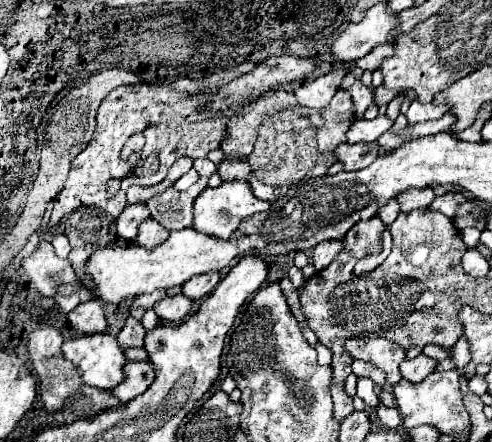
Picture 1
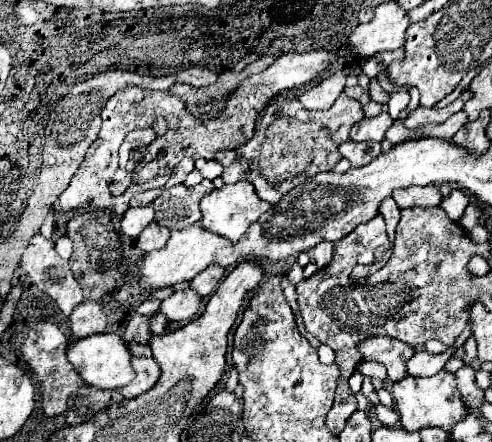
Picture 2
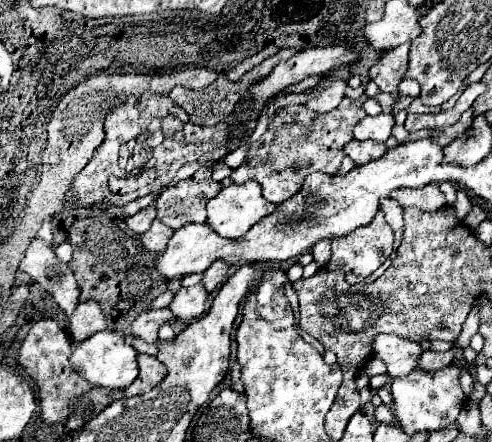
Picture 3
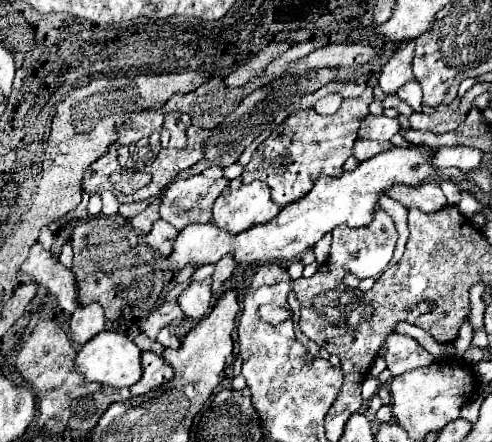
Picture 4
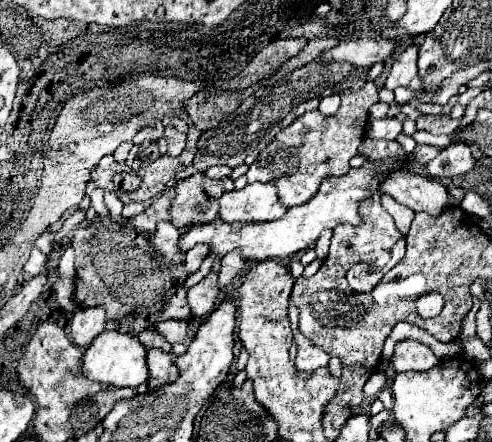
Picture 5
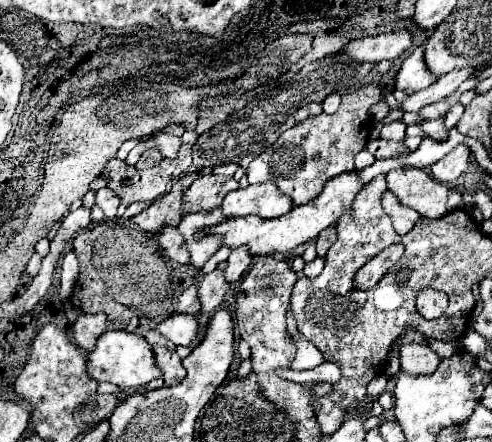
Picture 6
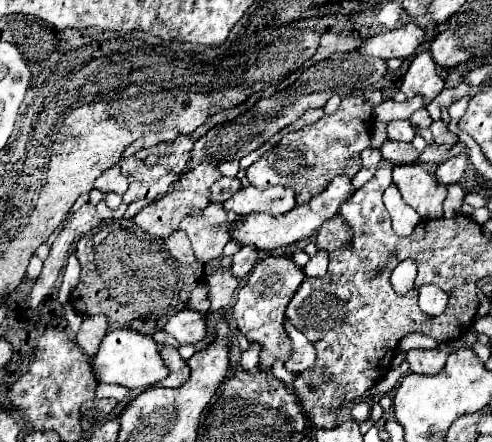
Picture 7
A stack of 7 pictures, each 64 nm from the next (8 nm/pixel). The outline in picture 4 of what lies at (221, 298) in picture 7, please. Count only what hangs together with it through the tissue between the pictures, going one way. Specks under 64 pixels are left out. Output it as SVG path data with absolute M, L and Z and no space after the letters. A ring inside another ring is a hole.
M206 278L204 282L194 282L190 284L180 296L178 296L178 306L184 312L186 318L194 318L200 320L208 314L210 302L212 302L212 290L210 290L210 278Z

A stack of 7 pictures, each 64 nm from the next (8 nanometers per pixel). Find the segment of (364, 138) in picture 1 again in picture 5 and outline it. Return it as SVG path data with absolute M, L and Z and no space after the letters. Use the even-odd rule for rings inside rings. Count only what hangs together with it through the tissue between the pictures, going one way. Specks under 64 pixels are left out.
M370 118L364 136L374 140L396 140L402 132L402 122L396 118Z

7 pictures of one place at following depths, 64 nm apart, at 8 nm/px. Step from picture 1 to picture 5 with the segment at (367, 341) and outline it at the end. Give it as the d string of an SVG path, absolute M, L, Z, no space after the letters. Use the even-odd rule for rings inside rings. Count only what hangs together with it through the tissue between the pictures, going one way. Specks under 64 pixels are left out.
M400 340L390 358L390 364L396 374L406 370L428 370L434 368L438 362L440 360L432 354L432 350L416 340Z

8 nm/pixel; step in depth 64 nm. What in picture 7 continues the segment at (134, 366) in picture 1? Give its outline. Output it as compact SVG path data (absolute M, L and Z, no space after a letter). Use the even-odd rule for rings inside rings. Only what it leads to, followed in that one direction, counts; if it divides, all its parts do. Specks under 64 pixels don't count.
M162 346L160 348L160 356L168 368L168 378L160 380L158 386L164 386L164 388L178 388L180 384L184 384L190 376L190 368L186 366L186 362L180 358L178 350L172 348L172 346Z

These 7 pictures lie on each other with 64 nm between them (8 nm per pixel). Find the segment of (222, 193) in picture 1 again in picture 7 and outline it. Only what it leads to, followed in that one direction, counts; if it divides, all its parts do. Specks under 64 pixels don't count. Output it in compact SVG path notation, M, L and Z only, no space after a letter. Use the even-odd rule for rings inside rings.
M246 186L224 202L224 208L236 212L238 216L254 212L266 212L278 216L290 212L294 206L296 206L294 190L286 186L270 186L266 190L260 190L256 186Z

